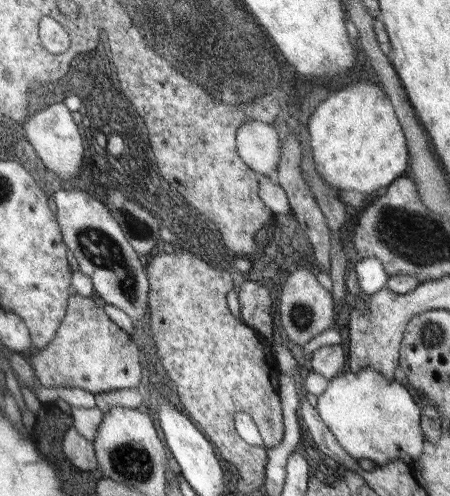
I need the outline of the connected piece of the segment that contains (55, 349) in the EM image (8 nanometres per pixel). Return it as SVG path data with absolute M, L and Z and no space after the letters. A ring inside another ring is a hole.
M70 295L66 316L50 344L28 360L40 385L82 388L95 396L112 390L137 389L142 381L140 346L114 323L91 297Z

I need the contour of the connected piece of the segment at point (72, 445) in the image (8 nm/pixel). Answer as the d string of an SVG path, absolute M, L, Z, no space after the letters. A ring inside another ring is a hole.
M73 427L63 437L63 452L79 470L94 471L99 468L94 445Z

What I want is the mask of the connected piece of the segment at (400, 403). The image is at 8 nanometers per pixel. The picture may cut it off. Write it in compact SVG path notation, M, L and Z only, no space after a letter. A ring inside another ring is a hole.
M363 369L358 373L342 373L338 377L334 377L329 382L326 391L318 397L316 410L338 444L353 459L369 458L377 466L386 465L392 459L402 459L404 463L411 465L424 450L422 411L418 403L419 398L400 378L390 381L389 378L382 377L382 374L378 374L373 369Z

